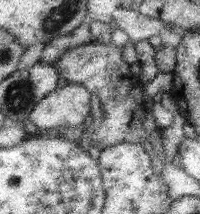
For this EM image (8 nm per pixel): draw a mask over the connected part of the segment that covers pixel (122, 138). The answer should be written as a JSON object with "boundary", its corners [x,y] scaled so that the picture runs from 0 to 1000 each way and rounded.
{"boundary":[[[550,196],[410,201],[370,229],[300,262],[300,280],[270,299],[290,350],[305,350],[340,397],[410,397],[445,439],[480,439],[500,481],[500,579],[460,617],[445,673],[530,692],[600,673],[605,664],[730,664],[740,626],[720,612],[720,505],[710,486],[680,486],[650,467],[650,421],[680,393],[670,346],[650,336],[650,308],[600,271],[600,229],[570,224]]]}

